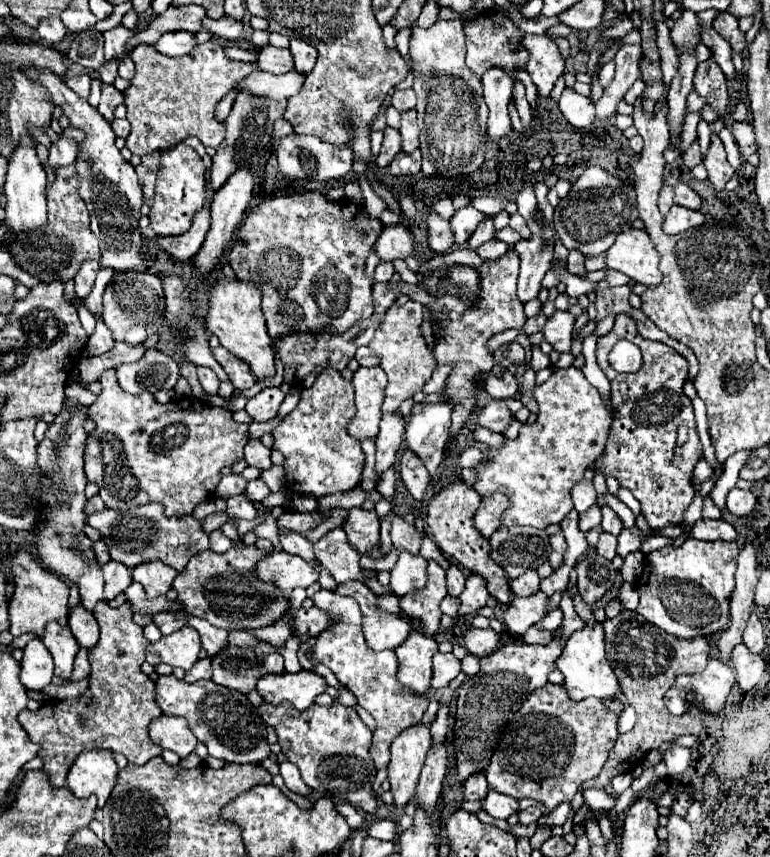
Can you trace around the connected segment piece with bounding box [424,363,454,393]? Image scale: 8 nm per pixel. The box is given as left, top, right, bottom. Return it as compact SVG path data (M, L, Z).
M450 363L438 365L434 369L434 373L432 373L432 377L430 377L430 383L426 383L424 393L438 393L438 391L442 391L446 381L448 381L448 377L450 377L450 373L452 373L452 369L454 369L454 365L450 365Z

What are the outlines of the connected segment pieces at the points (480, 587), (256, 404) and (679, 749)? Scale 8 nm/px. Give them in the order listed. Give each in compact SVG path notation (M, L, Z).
M470 575L466 579L466 589L460 595L462 603L460 603L458 615L464 617L464 615L478 613L478 609L482 609L486 605L488 597L490 597L490 593L486 589L486 581L480 575Z
M268 387L256 393L252 399L246 403L246 413L252 417L252 421L270 421L276 417L280 403L284 401L284 393L280 387Z
M672 743L672 745L664 751L664 763L666 763L666 767L668 767L668 775L670 775L670 777L682 775L682 773L688 769L690 761L692 761L690 749L686 749L686 747L682 747L682 745Z

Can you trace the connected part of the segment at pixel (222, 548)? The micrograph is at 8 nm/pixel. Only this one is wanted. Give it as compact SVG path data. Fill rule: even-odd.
M212 531L212 533L210 533L210 549L212 549L214 553L226 553L226 551L232 549L232 547L234 547L232 539L228 539L222 531Z

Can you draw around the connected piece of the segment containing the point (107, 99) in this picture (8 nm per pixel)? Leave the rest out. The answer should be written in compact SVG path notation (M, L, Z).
M102 85L102 97L100 97L100 105L98 111L102 111L106 121L114 119L114 109L124 101L124 93L118 91L114 85Z

